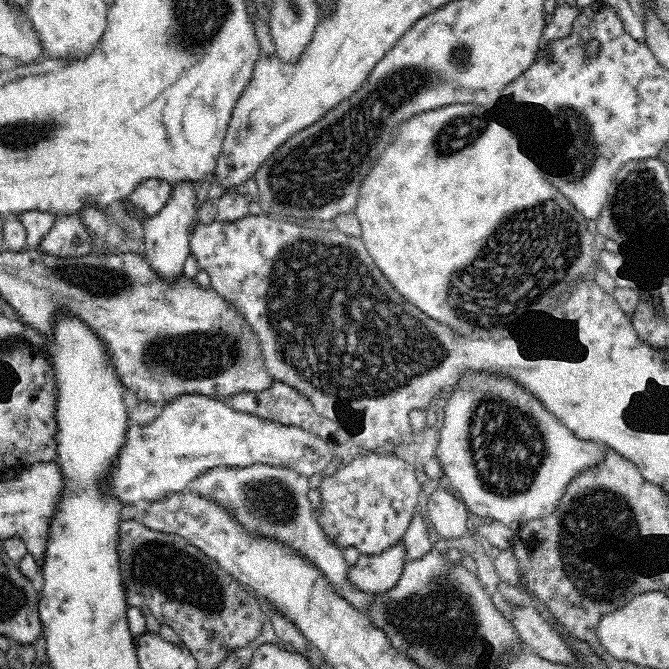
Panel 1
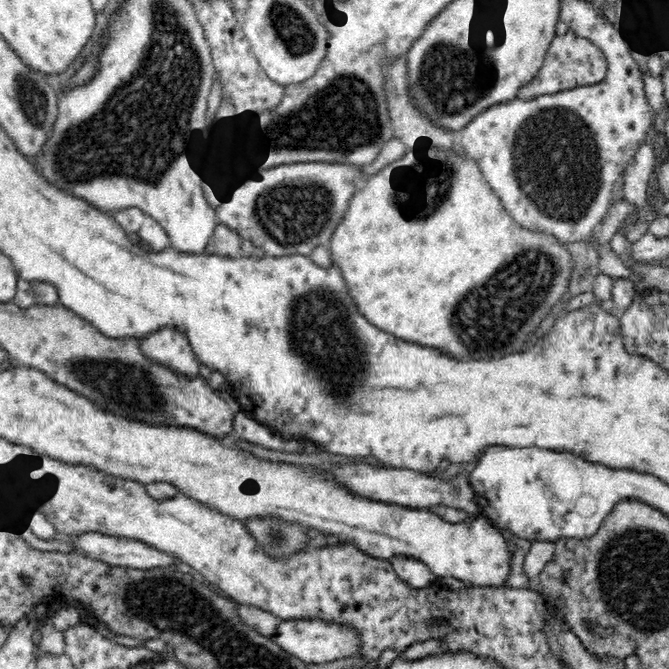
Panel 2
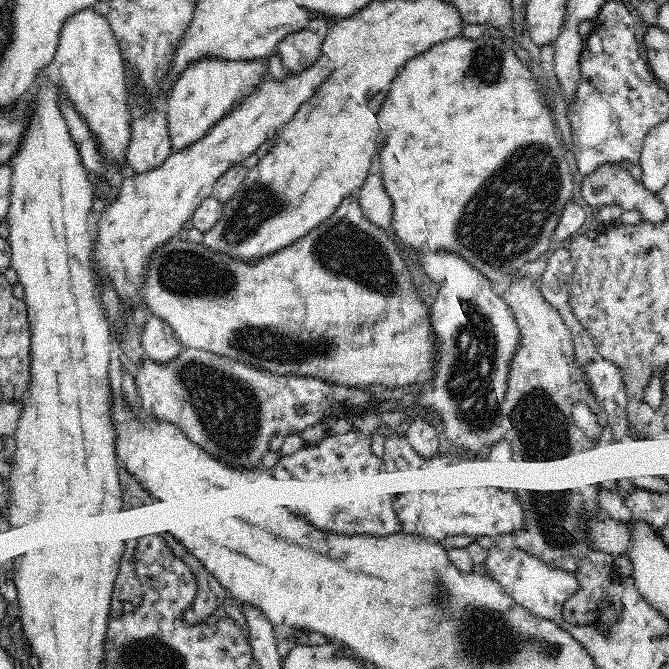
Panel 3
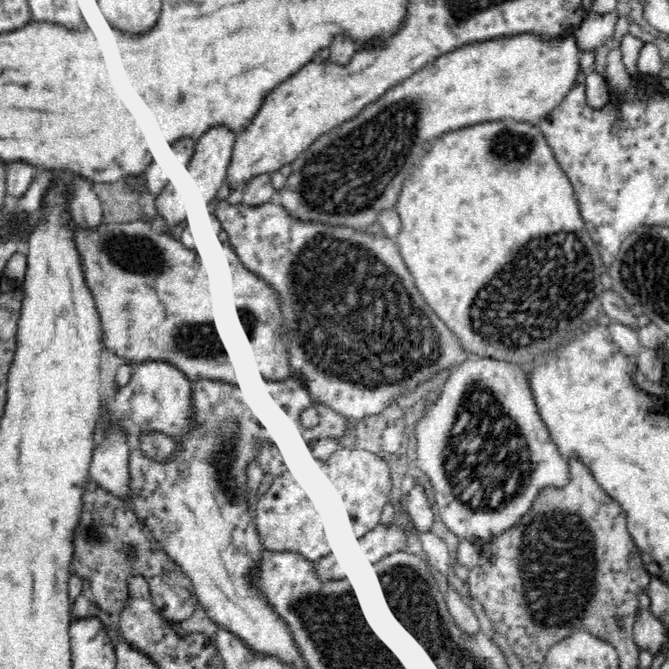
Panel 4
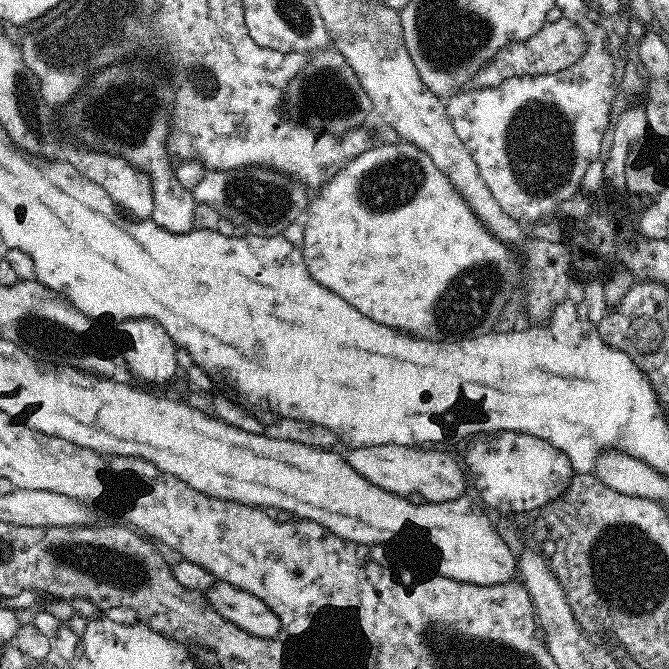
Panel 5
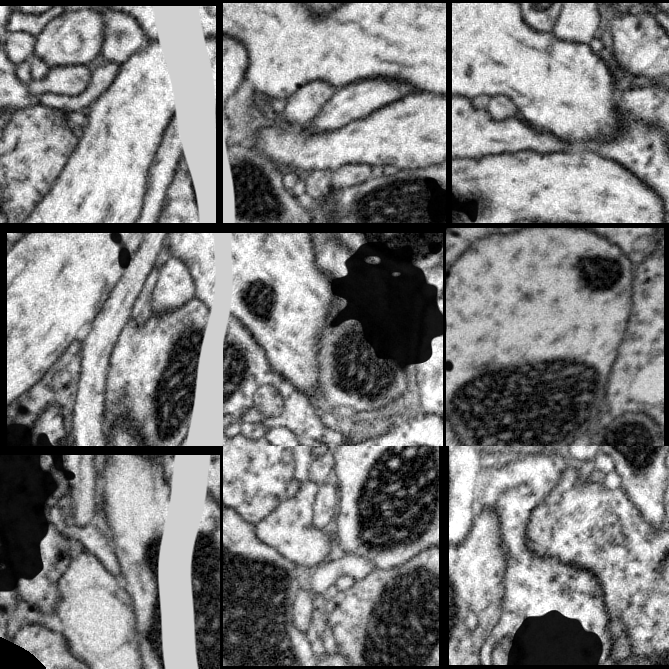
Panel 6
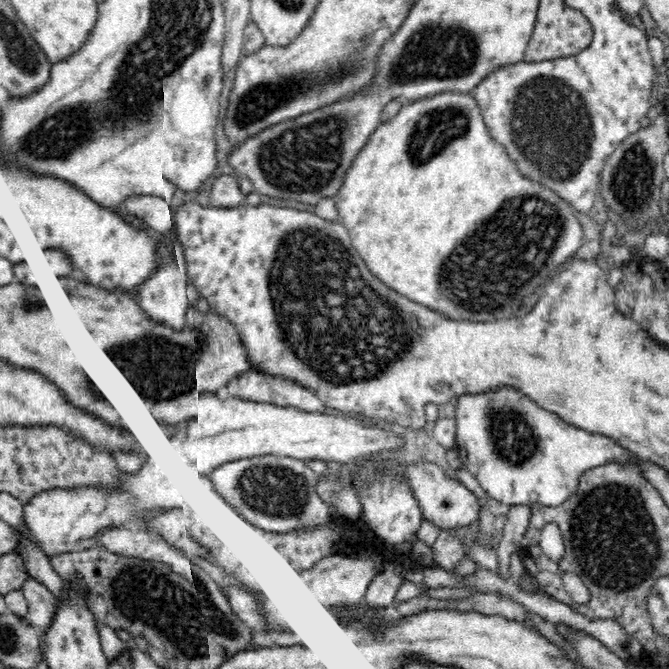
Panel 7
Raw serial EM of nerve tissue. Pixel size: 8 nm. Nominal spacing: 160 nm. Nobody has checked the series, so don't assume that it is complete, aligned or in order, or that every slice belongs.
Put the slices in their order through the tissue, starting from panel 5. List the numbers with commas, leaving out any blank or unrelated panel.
5, 2, 7, 1, 4, 6, 3

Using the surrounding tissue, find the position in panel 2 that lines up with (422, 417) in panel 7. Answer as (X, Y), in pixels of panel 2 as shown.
(429, 462)

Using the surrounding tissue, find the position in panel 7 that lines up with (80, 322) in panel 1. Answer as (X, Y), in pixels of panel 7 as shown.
(62, 350)

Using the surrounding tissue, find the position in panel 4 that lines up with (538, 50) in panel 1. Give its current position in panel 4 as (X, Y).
(579, 91)

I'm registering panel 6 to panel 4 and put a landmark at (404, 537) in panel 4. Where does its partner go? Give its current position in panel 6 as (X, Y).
(286, 539)

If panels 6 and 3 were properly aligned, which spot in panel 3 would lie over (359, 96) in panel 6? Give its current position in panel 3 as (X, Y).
(181, 125)

